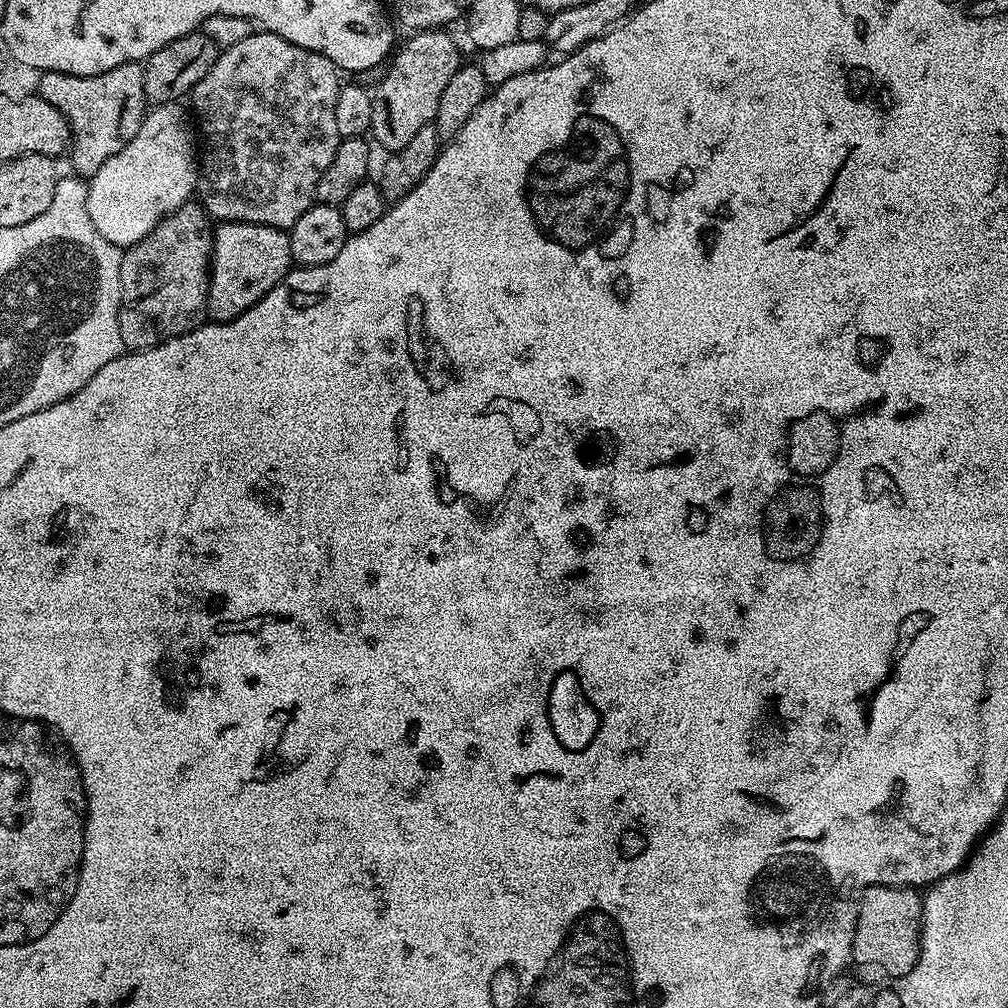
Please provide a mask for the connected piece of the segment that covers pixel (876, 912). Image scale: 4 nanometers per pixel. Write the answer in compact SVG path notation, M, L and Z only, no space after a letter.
M876 884L864 892L860 899L860 917L852 943L850 968L853 973L860 968L876 968L884 972L889 982L895 982L916 965L920 956L920 926L924 922L924 901L915 888Z

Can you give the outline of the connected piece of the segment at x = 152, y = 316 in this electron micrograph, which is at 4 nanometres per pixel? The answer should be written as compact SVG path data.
M189 202L121 255L120 333L125 349L156 348L205 323L213 231L208 213L199 203Z

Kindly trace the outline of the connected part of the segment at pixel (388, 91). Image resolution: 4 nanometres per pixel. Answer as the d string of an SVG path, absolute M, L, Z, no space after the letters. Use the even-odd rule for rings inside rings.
M416 30L409 36L412 37L401 48L399 45L395 49L387 65L388 73L381 78L380 85L372 92L374 118L370 136L382 147L388 148L389 153L397 152L402 146L406 146L406 142L410 142L410 138L414 138L414 134L418 134L422 126L435 121L442 90L446 90L450 78L454 78L454 74L462 66L460 48L448 30Z

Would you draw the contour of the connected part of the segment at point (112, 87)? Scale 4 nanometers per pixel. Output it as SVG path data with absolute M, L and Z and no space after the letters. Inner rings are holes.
M139 63L123 64L114 70L106 70L97 76L71 76L65 72L40 72L40 88L38 95L50 106L54 106L68 119L70 133L71 171L80 178L91 178L95 172L136 133L138 121L145 115L144 69Z

